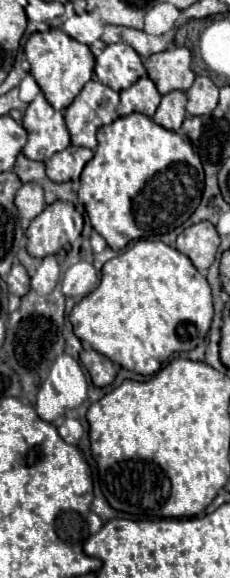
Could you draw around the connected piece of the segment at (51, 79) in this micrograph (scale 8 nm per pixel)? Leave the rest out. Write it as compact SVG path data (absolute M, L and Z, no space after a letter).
M50 28L46 32L34 32L28 38L24 52L30 62L30 74L42 88L46 100L56 110L64 110L66 106L70 106L70 102L76 98L76 94L94 76L94 56L92 56L90 48L86 44L66 36L58 28Z

